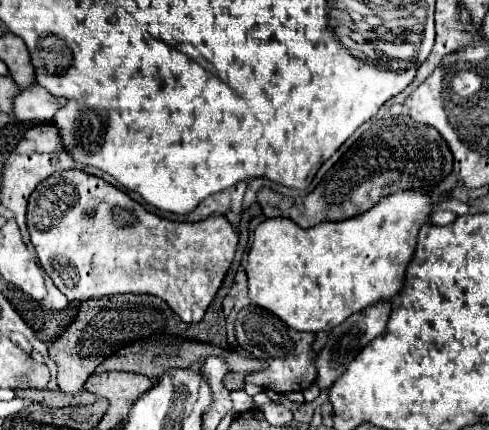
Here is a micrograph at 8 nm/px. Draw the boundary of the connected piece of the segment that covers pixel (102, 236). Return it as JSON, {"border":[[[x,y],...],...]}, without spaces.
{"border":[[[53,174],[49,176],[47,180],[43,180],[33,196],[29,198],[29,206],[27,206],[27,228],[29,228],[29,234],[31,234],[31,242],[37,250],[37,258],[41,262],[41,266],[45,268],[45,272],[49,274],[49,278],[53,280],[53,284],[67,296],[69,302],[83,302],[83,300],[89,300],[89,298],[101,298],[101,296],[113,296],[113,294],[153,294],[161,300],[165,300],[169,304],[169,308],[183,320],[183,322],[199,322],[207,310],[207,306],[211,304],[211,300],[215,298],[231,262],[233,262],[233,256],[235,256],[235,250],[237,250],[237,234],[235,230],[231,228],[231,224],[227,222],[225,216],[221,214],[213,214],[201,222],[169,222],[165,218],[159,218],[155,214],[147,214],[147,210],[141,206],[141,204],[135,204],[133,200],[129,202],[99,202],[97,208],[91,208],[89,202],[67,202],[69,198],[67,196],[77,196],[73,190],[67,190],[67,188],[73,188],[73,186],[67,186],[65,182],[65,174]]]}

